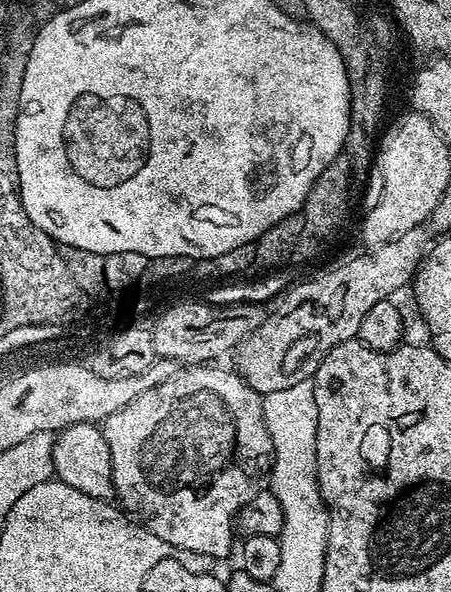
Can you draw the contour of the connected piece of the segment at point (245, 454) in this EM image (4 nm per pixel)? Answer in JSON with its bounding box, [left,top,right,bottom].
[101,364,272,558]

